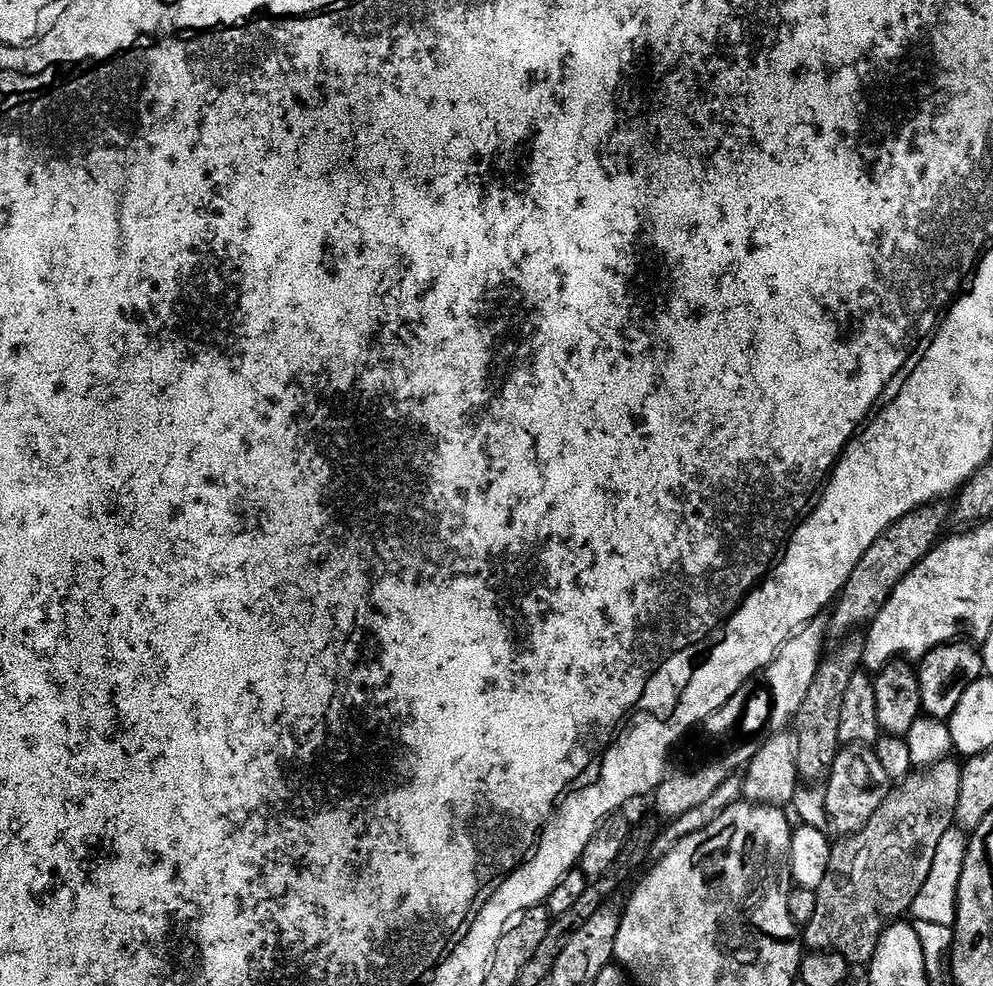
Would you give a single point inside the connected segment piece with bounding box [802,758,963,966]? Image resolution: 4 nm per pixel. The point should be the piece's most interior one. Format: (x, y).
(876, 875)

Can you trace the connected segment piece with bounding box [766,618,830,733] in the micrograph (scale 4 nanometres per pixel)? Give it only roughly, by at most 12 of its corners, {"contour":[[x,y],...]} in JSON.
{"contour":[[827,619],[811,620],[768,665],[773,733],[795,721],[822,663]]}

